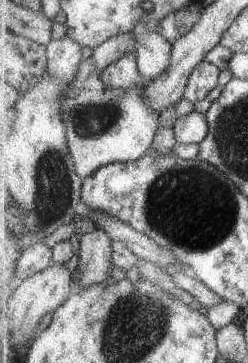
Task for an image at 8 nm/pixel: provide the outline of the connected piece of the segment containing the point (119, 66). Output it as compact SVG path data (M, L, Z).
M128 53L126 57L111 64L100 72L100 80L108 89L131 91L134 87L146 84L137 61L137 53Z

